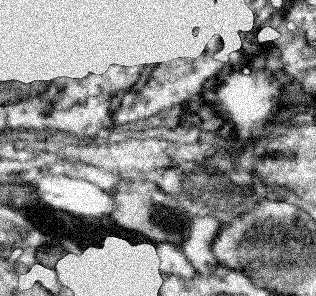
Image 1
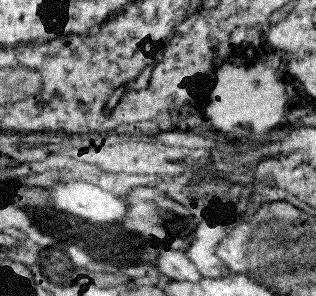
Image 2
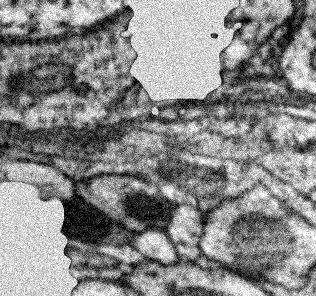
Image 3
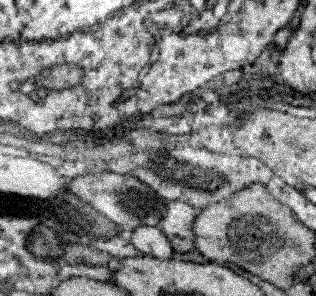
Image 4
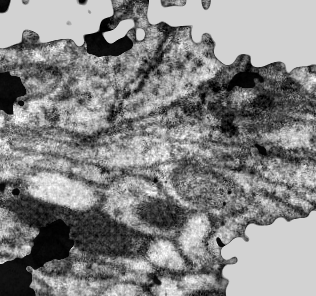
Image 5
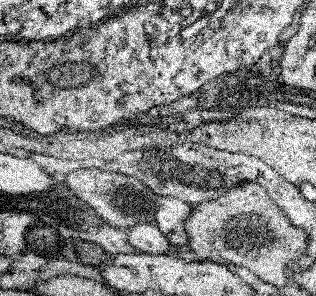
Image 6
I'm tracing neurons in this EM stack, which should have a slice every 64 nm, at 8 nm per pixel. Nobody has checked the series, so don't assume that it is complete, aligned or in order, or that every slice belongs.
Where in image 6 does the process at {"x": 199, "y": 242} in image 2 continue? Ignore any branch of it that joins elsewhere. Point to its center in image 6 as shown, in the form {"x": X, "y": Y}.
{"x": 170, "y": 218}

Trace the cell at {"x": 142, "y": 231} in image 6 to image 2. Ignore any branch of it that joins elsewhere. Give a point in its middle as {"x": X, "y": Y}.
{"x": 172, "y": 264}

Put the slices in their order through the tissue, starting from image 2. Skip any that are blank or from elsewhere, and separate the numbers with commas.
2, 1, 5, 3, 4, 6

